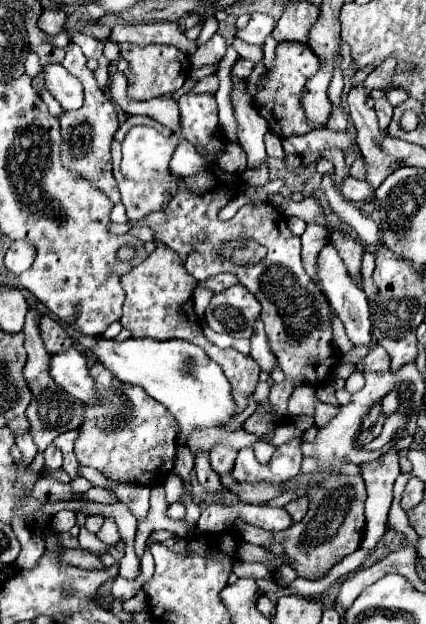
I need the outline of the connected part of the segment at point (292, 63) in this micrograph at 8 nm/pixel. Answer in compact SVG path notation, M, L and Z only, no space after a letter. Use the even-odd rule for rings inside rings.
M279 42L275 48L275 60L271 64L271 70L265 72L263 84L257 90L253 104L259 110L259 114L269 122L269 128L273 134L279 136L279 132L289 138L289 136L299 136L299 134L307 134L313 130L311 122L305 118L303 114L303 106L299 102L301 90L305 86L305 82L319 70L319 58L305 46L299 42Z

